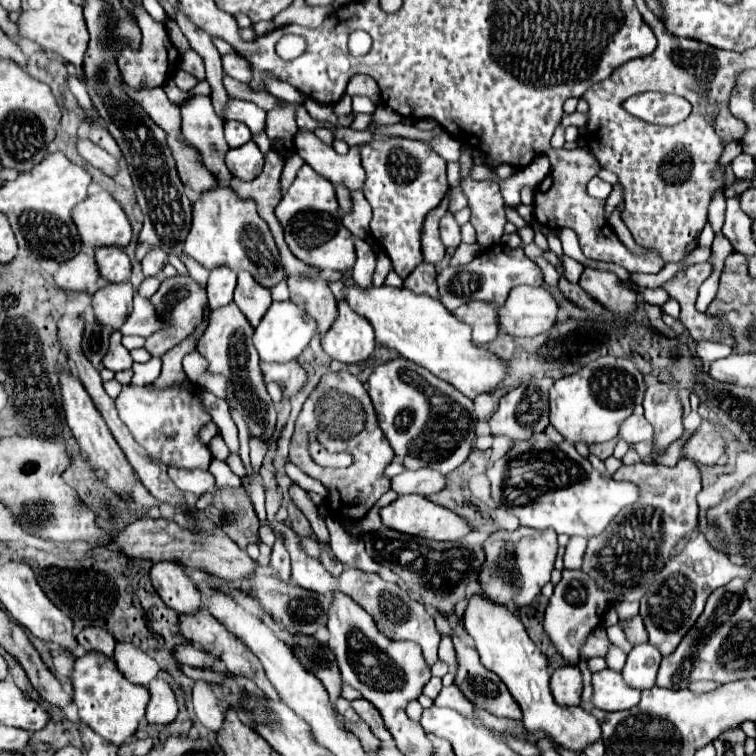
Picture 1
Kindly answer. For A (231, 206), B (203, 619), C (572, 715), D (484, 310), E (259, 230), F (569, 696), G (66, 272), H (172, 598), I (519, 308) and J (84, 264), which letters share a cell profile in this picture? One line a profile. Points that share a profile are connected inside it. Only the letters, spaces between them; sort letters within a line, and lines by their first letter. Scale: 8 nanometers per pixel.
A E
B
C
D
F
G J
H
I

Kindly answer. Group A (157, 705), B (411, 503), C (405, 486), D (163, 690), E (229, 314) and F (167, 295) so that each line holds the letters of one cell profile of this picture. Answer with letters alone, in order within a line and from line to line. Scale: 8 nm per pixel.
A D
B
C
E
F

